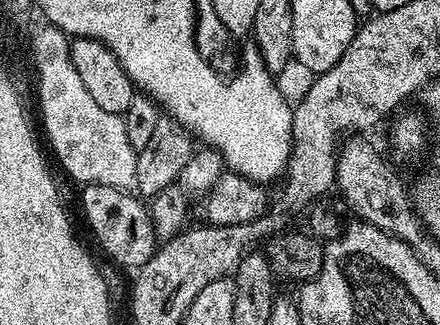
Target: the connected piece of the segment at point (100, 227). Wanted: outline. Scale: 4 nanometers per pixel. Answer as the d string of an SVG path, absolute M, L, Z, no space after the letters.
M85 184L82 191L80 208L84 211L84 220L88 223L89 230L96 235L101 250L124 268L137 270L143 267L158 247L158 228L152 219L149 205L139 195L114 186Z

